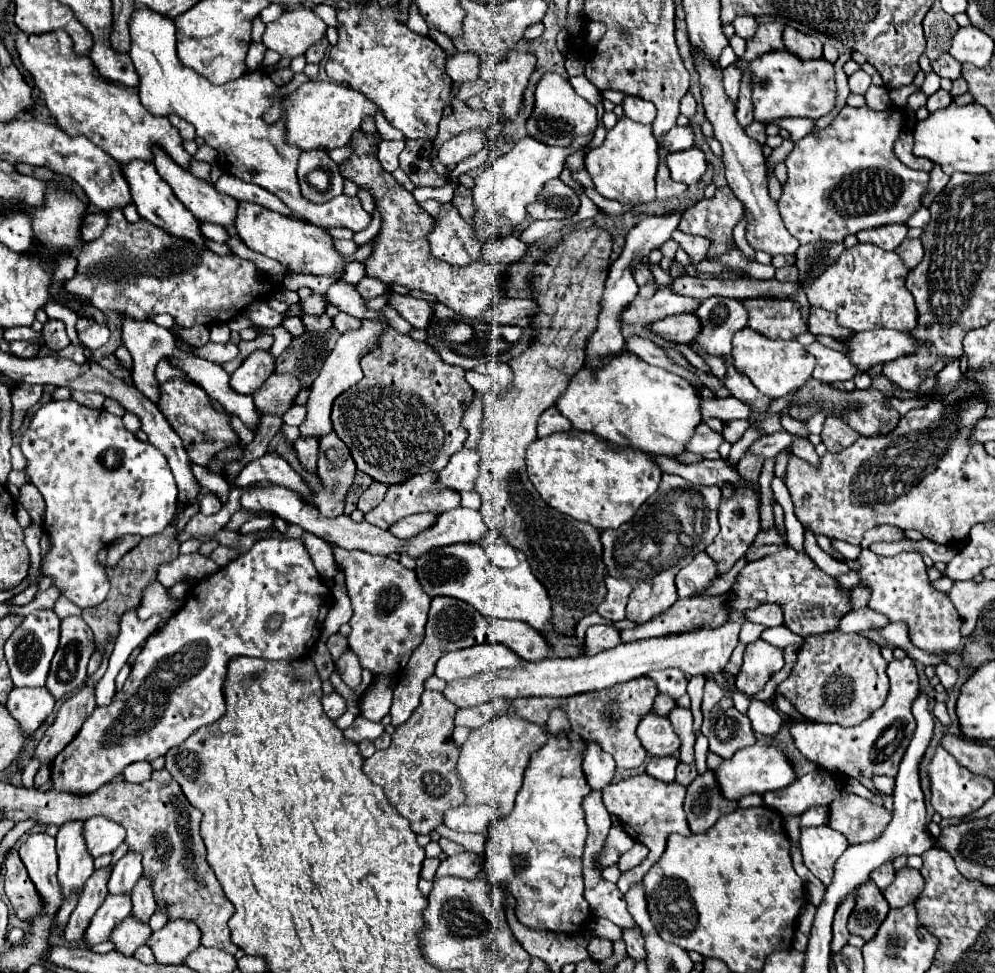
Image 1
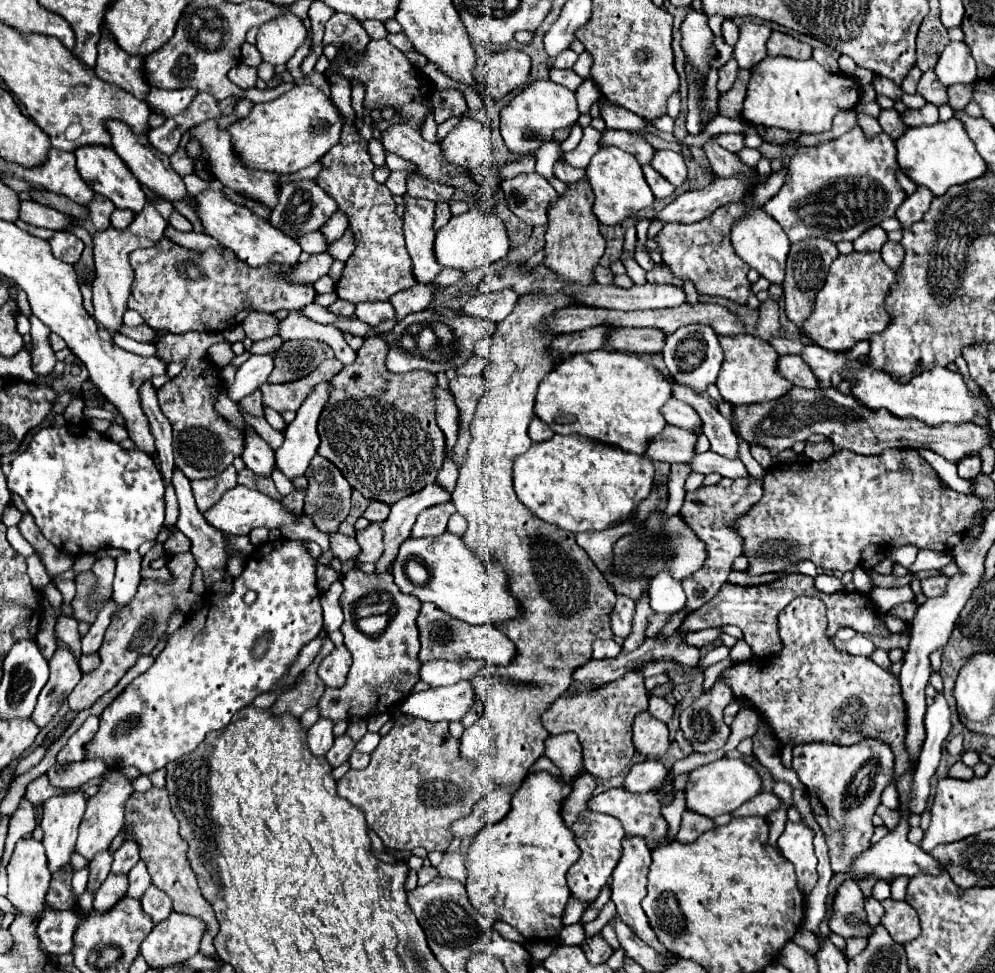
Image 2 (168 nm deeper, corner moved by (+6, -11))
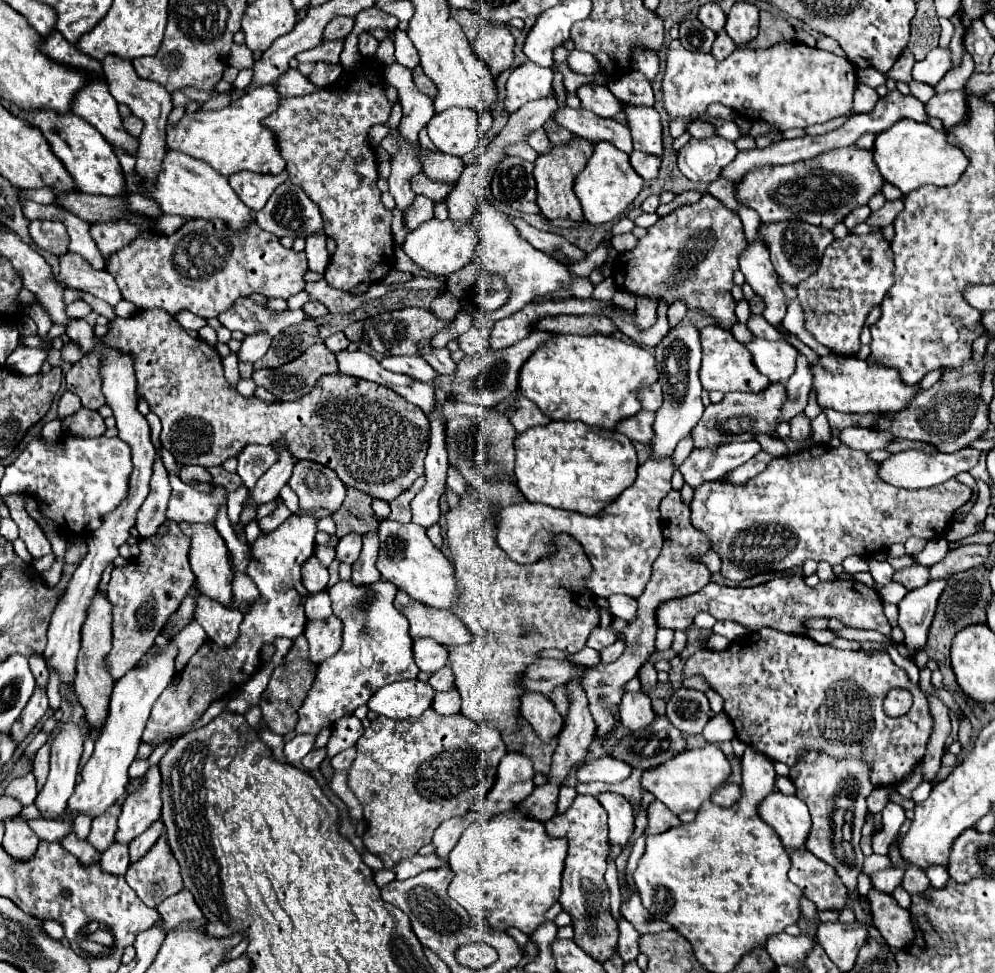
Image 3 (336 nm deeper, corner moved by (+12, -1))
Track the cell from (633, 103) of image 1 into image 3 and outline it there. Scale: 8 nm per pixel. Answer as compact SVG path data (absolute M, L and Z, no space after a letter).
M602 84L580 86L578 98L582 100L582 108L598 114L600 118L614 118L618 112L622 112L622 106L616 100L616 96L608 90L608 86L602 86Z

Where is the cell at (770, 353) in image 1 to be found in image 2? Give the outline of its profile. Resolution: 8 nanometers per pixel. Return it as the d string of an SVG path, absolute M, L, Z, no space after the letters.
M746 334L720 336L720 346L724 352L724 362L722 362L716 386L726 402L730 402L734 406L770 402L770 400L784 396L784 392L788 392L788 388L792 388L792 384L788 384L788 380L776 376L776 356L778 354L766 340L746 336Z

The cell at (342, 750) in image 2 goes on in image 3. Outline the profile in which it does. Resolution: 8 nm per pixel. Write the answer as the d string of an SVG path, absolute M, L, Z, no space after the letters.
M318 748L318 750L312 750L304 760L302 760L302 766L306 770L318 770L320 768L320 762L326 758L326 748Z

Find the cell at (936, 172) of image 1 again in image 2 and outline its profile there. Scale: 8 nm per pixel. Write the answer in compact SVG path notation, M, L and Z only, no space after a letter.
M918 188L912 196L908 196L896 210L896 220L900 222L900 226L910 228L914 222L918 222L930 208L932 198L934 196L928 194L928 188Z

